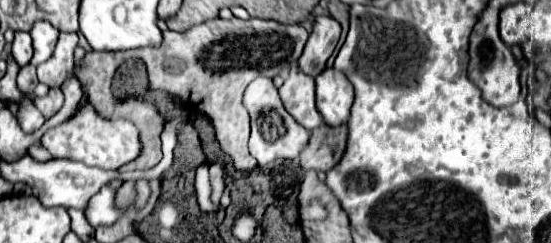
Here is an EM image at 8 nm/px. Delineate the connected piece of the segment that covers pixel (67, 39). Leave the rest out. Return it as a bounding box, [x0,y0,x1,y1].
[37,32,77,86]

